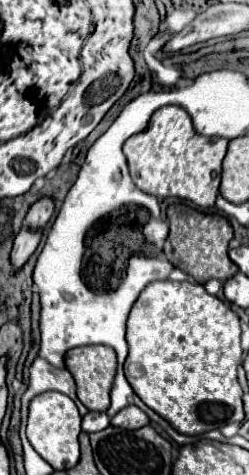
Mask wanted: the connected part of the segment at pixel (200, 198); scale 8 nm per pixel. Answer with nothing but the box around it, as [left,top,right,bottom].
[123,106,227,208]

